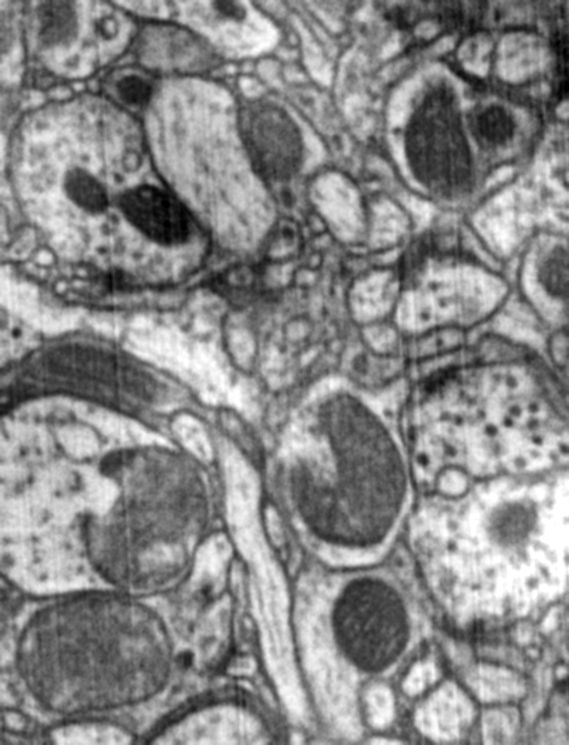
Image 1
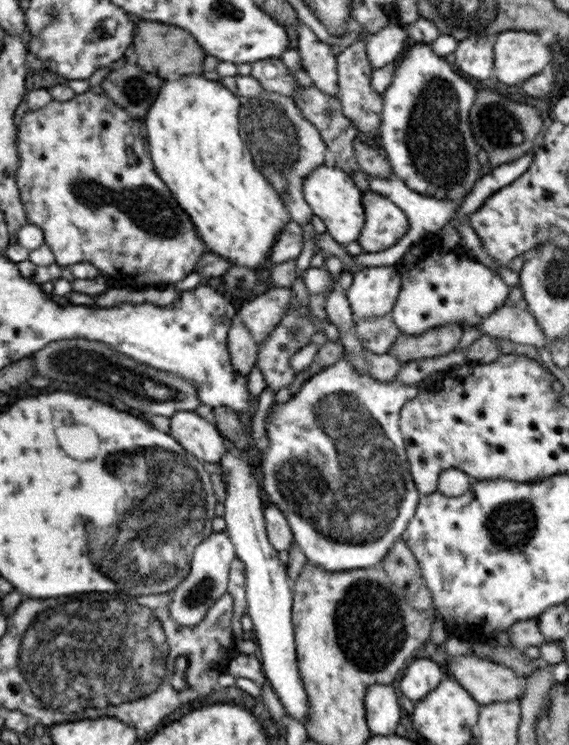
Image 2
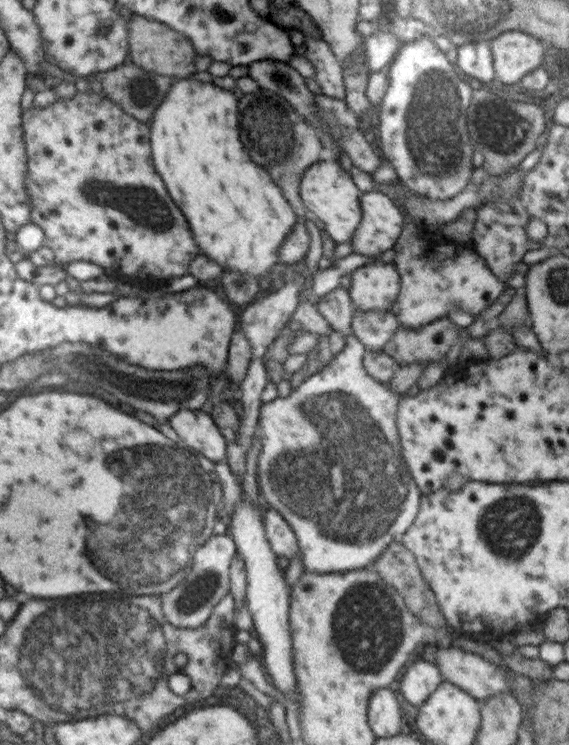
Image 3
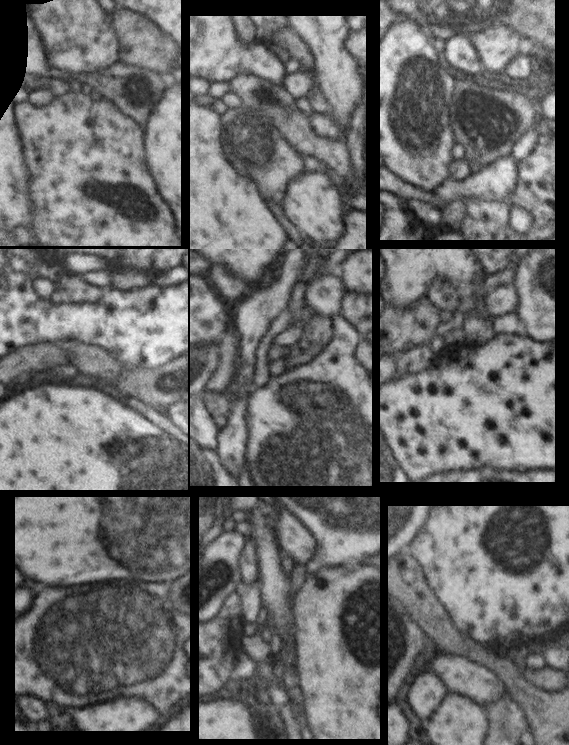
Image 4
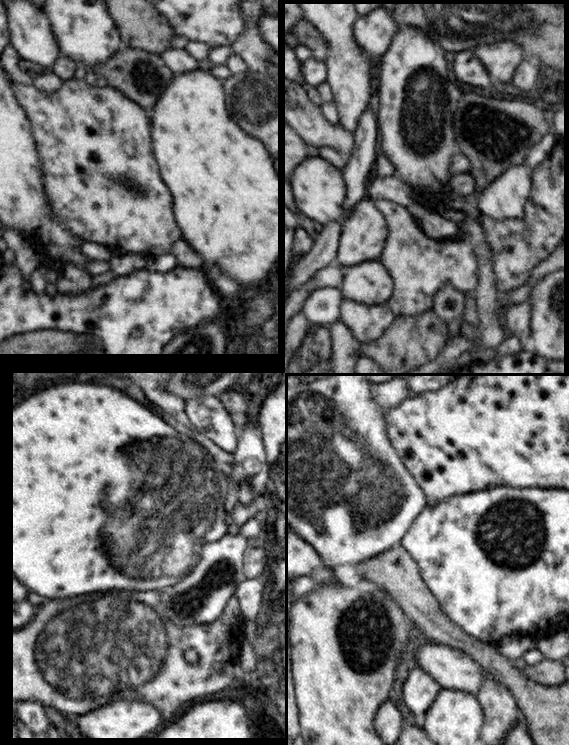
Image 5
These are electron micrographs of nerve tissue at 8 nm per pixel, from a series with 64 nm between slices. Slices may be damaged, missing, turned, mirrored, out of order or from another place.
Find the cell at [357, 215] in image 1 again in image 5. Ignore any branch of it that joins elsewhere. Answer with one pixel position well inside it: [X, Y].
[319, 188]

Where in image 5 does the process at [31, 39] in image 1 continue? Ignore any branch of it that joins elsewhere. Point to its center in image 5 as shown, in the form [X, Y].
[85, 31]

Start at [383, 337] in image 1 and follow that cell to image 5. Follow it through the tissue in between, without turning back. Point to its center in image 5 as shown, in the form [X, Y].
[368, 323]

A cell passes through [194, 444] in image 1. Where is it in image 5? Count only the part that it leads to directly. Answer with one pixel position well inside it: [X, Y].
[207, 414]

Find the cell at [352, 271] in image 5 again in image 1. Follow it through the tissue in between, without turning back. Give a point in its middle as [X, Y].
[372, 297]

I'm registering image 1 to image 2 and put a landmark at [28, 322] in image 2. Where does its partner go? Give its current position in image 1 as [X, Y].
[28, 322]

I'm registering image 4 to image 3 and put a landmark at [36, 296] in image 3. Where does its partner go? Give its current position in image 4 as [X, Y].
[34, 289]

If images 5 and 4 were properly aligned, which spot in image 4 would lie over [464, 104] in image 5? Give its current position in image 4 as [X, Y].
[456, 91]

